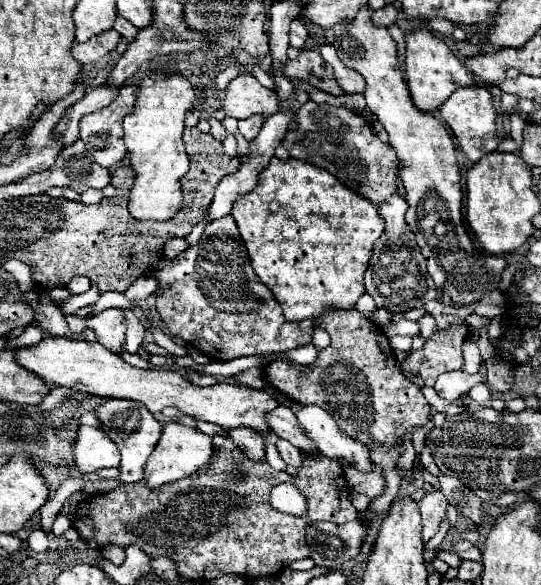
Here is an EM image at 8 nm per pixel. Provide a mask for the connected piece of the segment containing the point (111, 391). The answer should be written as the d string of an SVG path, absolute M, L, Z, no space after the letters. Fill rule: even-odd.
M47 337L47 339L41 339L37 345L21 347L17 351L17 361L25 369L41 375L41 379L47 381L49 385L63 385L73 391L97 395L97 397L119 397L119 399L143 401L151 413L159 413L163 411L163 407L175 407L183 411L185 415L191 415L209 423L217 423L223 429L245 425L245 427L253 427L259 433L267 431L269 425L265 423L263 413L277 407L277 399L265 389L249 389L249 387L231 385L231 383L199 387L183 379L173 369L133 367L97 341L91 343L91 341L73 341L65 337Z

